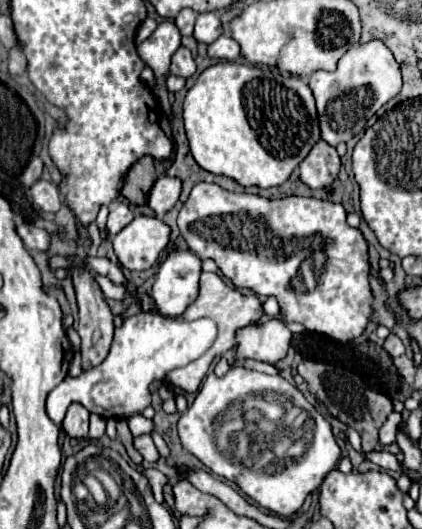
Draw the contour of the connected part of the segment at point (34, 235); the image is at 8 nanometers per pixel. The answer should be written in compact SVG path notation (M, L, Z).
M26 221L16 223L16 233L20 235L26 249L36 249L38 247L40 251L46 251L48 245L50 245L48 231L36 227L34 223L26 223Z

